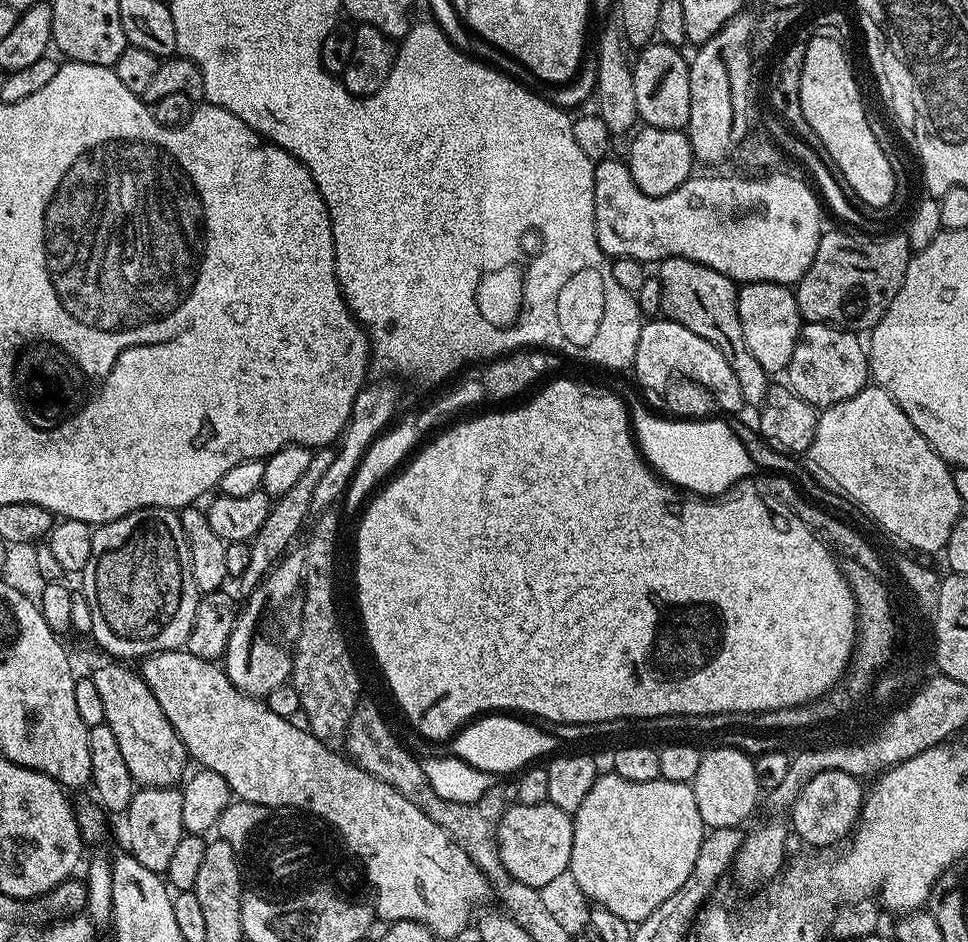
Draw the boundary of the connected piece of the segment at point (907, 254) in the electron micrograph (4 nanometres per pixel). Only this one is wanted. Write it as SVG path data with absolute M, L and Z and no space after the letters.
M825 231L818 242L814 262L810 262L810 270L806 270L794 288L801 317L810 324L835 324L837 328L849 330L872 329L882 314L886 314L890 302L894 302L894 294L898 294L902 278L906 278L906 266L914 255L914 250L908 245L907 235L890 235L881 234L873 238L868 234L851 236L848 232Z

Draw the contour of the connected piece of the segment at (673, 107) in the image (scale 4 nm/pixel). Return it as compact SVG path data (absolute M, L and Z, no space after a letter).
M653 42L639 49L632 64L634 98L638 101L638 117L647 127L674 130L687 129L690 118L690 70L685 53L663 42Z

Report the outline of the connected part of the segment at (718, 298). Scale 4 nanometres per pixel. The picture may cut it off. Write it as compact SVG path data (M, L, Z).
M677 256L659 261L658 268L663 315L686 326L686 330L694 330L698 338L706 338L706 342L718 346L718 350L722 350L722 358L726 358L730 370L734 370L738 386L742 386L745 405L763 404L770 387L770 373L762 370L762 365L755 360L754 354L750 354L746 338L742 338L742 322L738 318L736 305L738 288L734 281L729 276L718 274L718 270L710 270L710 266L702 266L698 262Z

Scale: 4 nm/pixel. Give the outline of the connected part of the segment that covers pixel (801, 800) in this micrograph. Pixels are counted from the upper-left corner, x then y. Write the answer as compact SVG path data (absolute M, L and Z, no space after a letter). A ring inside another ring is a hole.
M820 772L810 778L790 809L790 828L795 839L797 836L802 843L820 848L816 850L828 850L824 848L831 844L839 845L856 827L866 795L865 785L860 784L863 783L857 777L845 772Z

